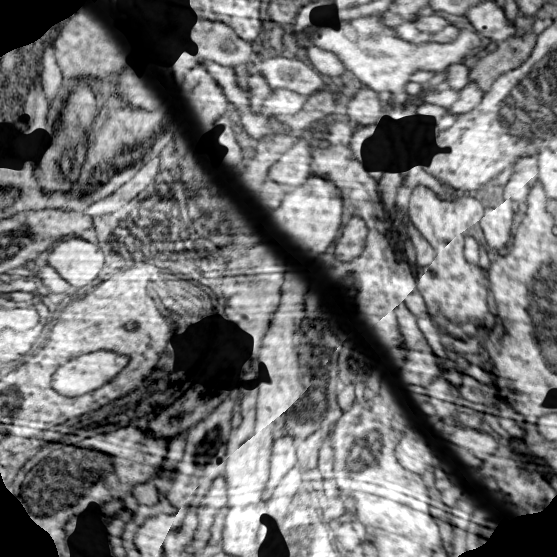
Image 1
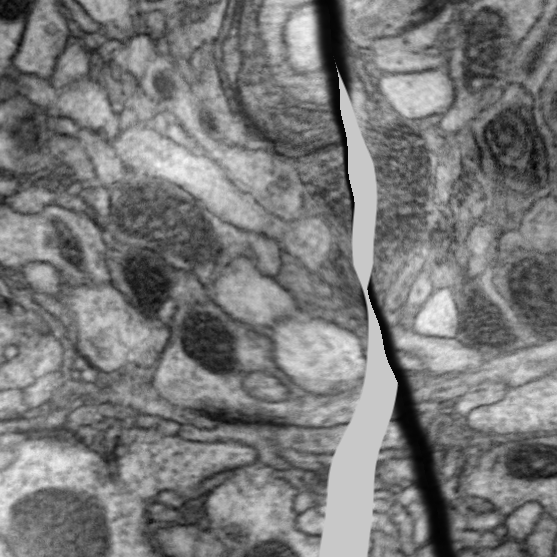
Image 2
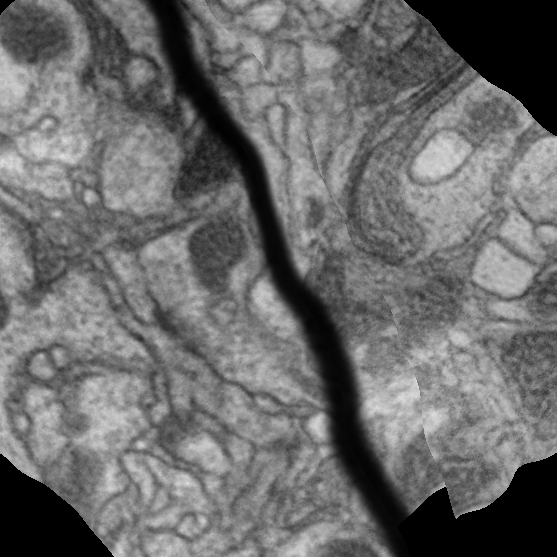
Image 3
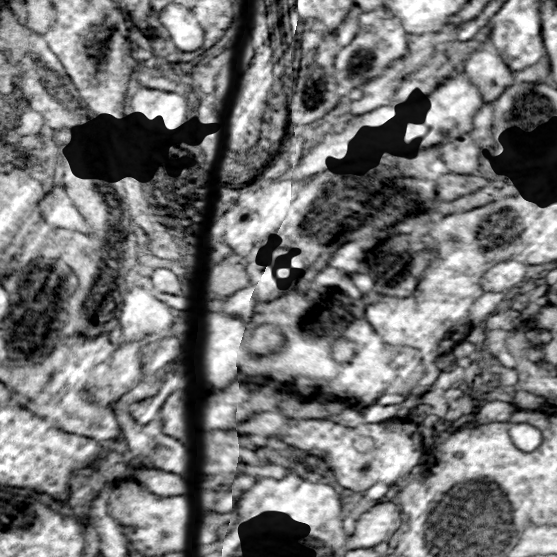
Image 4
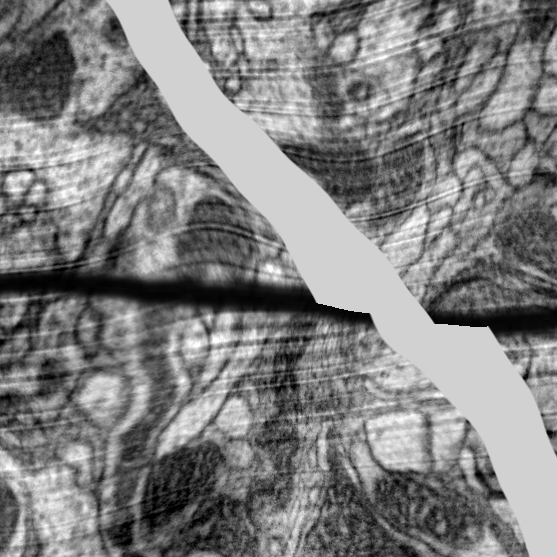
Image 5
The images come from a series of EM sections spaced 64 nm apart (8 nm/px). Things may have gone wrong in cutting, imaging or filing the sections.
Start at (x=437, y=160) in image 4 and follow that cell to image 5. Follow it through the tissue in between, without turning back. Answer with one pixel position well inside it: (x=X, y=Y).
(x=484, y=84)

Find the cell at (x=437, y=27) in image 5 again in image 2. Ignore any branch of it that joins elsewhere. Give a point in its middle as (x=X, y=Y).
(x=2, y=186)

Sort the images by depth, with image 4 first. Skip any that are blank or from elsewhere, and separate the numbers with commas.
4, 1, 2, 3, 5

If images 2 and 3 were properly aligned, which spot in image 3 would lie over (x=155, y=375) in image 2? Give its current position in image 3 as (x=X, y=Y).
(x=144, y=243)

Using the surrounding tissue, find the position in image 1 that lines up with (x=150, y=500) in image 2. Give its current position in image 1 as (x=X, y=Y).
(x=479, y=264)

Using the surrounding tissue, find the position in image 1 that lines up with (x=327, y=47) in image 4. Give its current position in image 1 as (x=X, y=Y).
(x=176, y=434)

